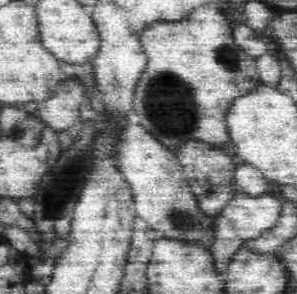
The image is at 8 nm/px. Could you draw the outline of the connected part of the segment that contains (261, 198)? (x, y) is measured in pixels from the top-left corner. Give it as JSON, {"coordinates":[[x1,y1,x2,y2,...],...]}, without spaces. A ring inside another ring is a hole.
{"coordinates":[[238,192,236,197,220,211,219,215,212,217,213,239,212,252,217,259,219,271,226,269,227,263,232,259,232,255,242,247,256,243,264,234,269,233,278,224,281,217,281,204,271,192,260,193,260,195,249,195,245,192]]}

